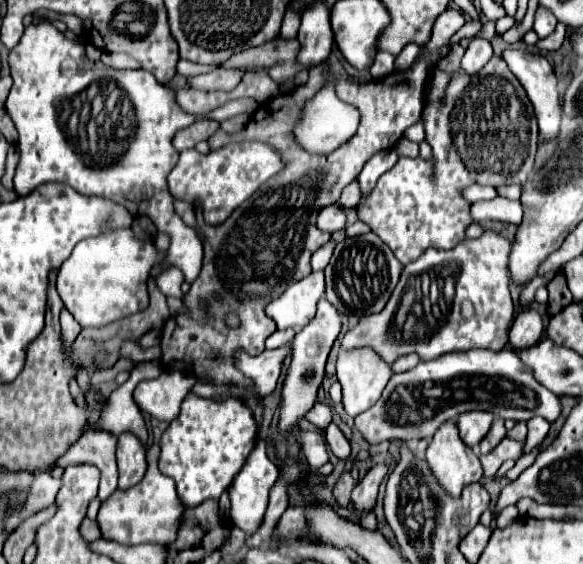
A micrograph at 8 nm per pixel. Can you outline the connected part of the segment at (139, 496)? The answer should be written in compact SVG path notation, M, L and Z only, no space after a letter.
M155 442L148 448L148 454L146 454L148 470L142 482L128 490L116 490L106 502L102 502L98 512L98 526L102 530L102 538L128 544L128 546L170 544L176 540L184 506L178 500L174 480L160 472L158 456L160 456L160 444Z

